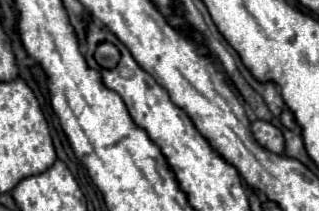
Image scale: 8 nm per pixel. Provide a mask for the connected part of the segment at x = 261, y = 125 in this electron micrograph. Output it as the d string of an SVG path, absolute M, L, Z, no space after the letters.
M255 121L251 125L251 131L255 135L255 139L269 151L283 155L285 151L285 137L281 133L281 129L277 129L275 125L271 125L269 121Z

